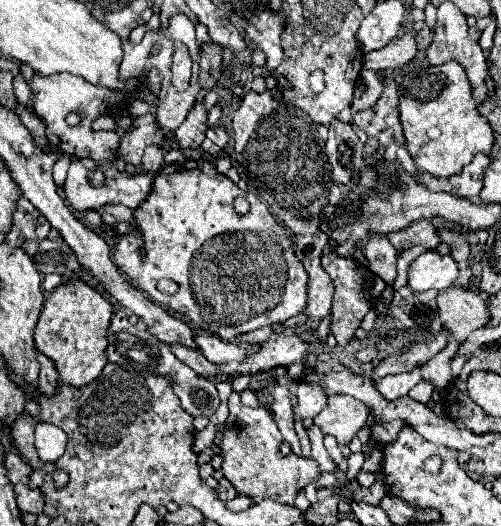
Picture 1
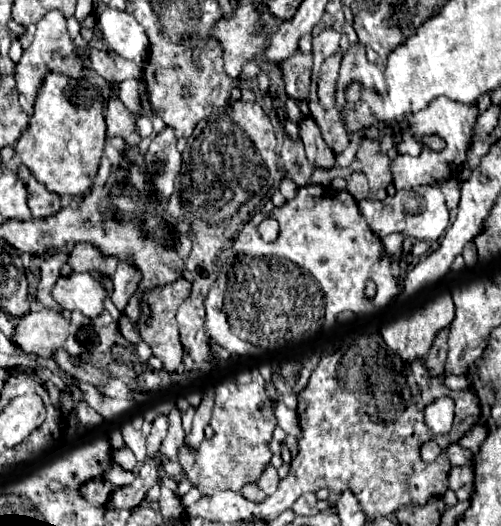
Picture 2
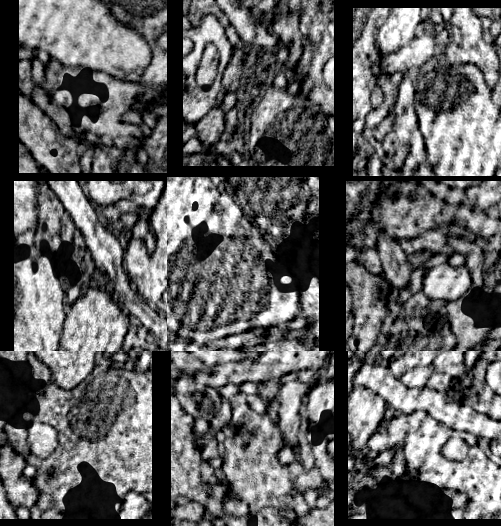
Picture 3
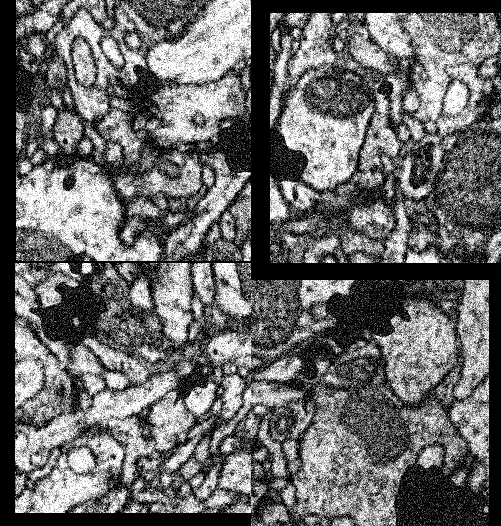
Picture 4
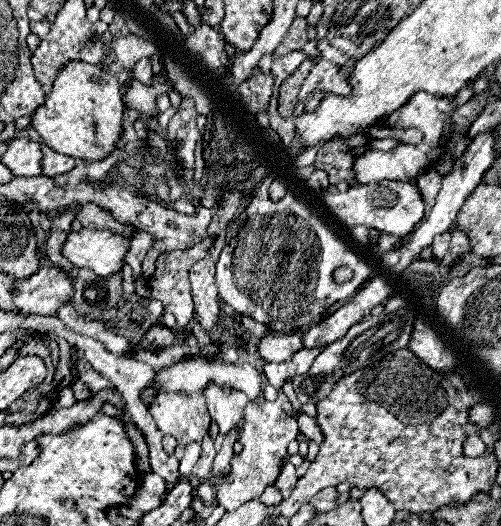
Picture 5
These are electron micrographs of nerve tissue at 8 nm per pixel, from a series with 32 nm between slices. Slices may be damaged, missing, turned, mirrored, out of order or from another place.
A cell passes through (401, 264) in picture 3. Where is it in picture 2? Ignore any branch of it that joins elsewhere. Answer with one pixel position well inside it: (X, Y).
(126, 280)

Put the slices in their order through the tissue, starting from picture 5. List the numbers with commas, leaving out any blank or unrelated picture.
5, 2, 1, 3, 4

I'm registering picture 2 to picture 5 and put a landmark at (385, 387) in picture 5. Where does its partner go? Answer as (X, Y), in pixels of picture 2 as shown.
(359, 377)

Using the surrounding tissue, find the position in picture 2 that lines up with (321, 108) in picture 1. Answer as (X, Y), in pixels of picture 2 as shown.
(183, 118)

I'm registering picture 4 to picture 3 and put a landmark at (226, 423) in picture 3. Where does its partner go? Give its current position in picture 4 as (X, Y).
(262, 443)

